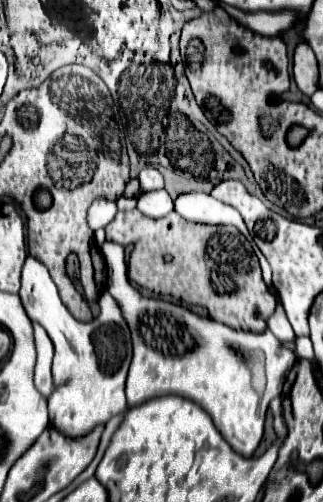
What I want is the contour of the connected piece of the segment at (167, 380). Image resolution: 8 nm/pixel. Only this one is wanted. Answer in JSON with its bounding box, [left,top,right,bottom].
[102,243,296,457]

